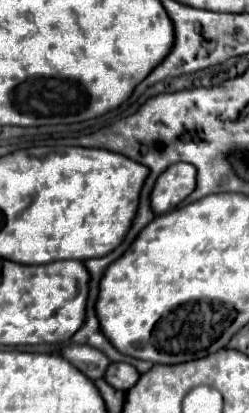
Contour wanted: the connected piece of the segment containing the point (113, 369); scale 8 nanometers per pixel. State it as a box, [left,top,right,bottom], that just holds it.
[105,364,139,390]

